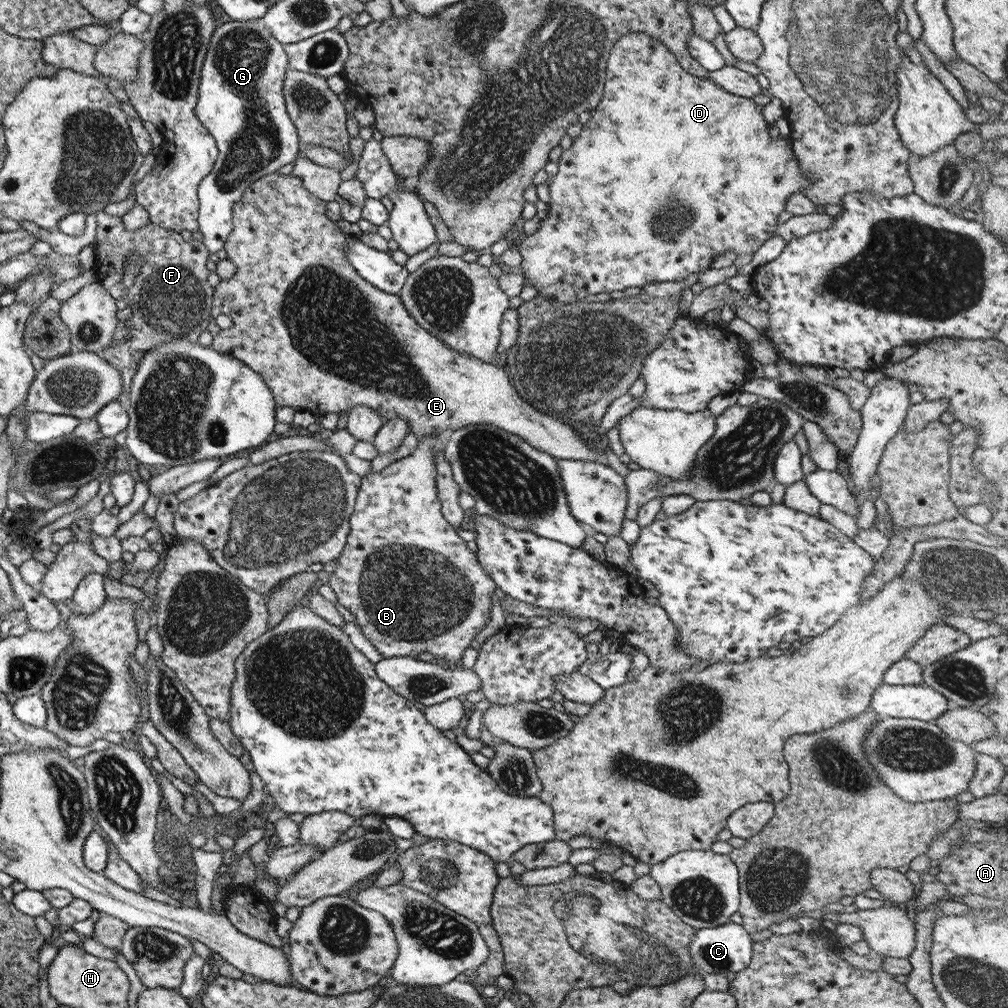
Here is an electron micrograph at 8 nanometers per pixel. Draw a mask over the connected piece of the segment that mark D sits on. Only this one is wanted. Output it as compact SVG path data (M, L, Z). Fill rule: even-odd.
M635 32L618 39L609 54L606 64L606 82L604 97L593 111L590 121L583 126L581 136L574 139L569 150L562 152L557 162L559 172L549 185L550 206L548 213L541 220L541 226L517 245L522 262L518 268L530 278L532 286L542 298L554 299L555 302L570 304L582 301L590 294L608 294L625 288L641 288L652 282L680 282L688 279L690 274L705 272L713 259L725 252L734 252L738 257L756 255L756 250L764 242L773 238L778 226L778 216L786 210L786 202L794 194L803 194L813 184L811 176L805 176L803 168L794 155L790 138L772 139L769 124L764 120L763 107L754 100L735 96L722 90L714 80L700 78L686 72L676 61L670 47L658 42L656 37L644 32Z

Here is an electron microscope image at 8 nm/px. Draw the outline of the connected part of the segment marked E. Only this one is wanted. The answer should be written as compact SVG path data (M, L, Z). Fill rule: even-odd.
M278 171L264 176L256 180L251 187L248 187L244 191L242 198L234 203L232 212L233 230L223 248L228 253L227 258L236 265L237 270L230 279L221 280L214 287L211 319L207 328L212 334L211 345L216 351L230 353L230 355L238 357L238 360L242 361L242 363L254 369L258 374L261 374L262 379L273 394L278 408L294 407L297 410L304 409L314 414L324 415L328 412L348 414L352 410L352 407L364 405L376 411L376 413L380 413L385 420L394 419L394 417L406 419L408 425L410 425L410 432L413 432L417 438L424 437L424 435L439 435L444 430L458 430L462 427L470 426L470 424L489 424L522 437L530 445L534 445L536 449L550 453L550 455L557 459L596 461L600 463L599 450L595 450L591 445L585 443L586 440L580 437L580 433L570 426L570 423L552 418L552 416L540 412L534 406L530 406L518 394L518 391L514 389L514 386L502 368L482 361L478 357L470 357L468 353L458 353L458 351L450 349L450 345L446 345L442 339L432 335L430 331L418 324L418 321L414 317L410 316L399 294L384 292L362 278L358 274L358 271L354 269L352 263L348 262L348 257L346 257L347 252L345 252L345 249L351 237L342 233L342 230L338 229L336 223L328 219L326 215L326 203L317 196L314 196L314 193L308 192L304 188L300 178L290 175L282 176ZM220 314L226 314L226 316L232 319L232 327L222 329L216 325L215 318L216 316L220 316Z

